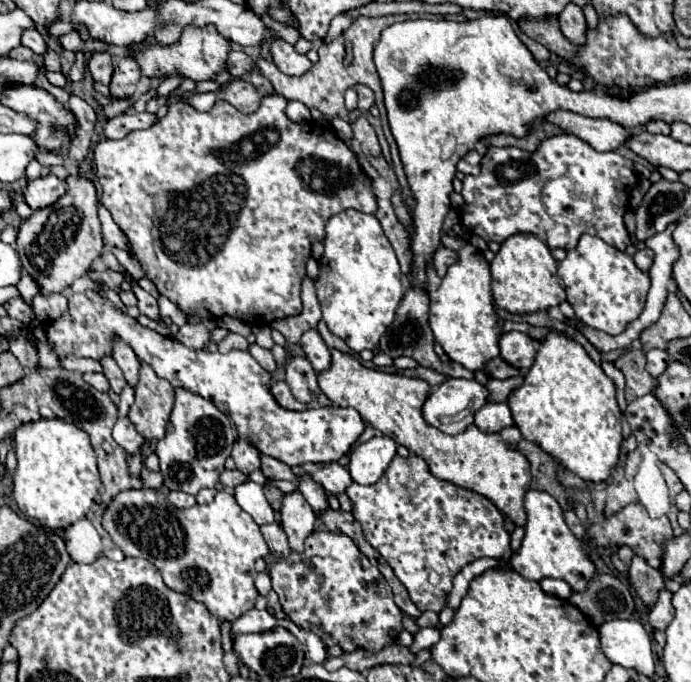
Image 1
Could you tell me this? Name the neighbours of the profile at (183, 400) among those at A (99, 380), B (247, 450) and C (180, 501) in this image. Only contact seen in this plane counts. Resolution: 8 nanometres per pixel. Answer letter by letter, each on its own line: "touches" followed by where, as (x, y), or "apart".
A: apart
B: touches (233, 446)
C: touches (181, 491)

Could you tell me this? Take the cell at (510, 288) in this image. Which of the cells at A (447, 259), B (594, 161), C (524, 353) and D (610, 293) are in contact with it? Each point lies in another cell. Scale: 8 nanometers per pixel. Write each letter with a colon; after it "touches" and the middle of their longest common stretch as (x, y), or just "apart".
A: apart
B: touches (529, 233)
C: apart
D: touches (560, 282)

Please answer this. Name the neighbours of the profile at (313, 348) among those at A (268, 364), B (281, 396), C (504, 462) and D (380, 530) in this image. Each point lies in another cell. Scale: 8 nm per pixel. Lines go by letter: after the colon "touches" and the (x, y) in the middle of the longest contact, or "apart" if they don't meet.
A: apart
B: apart
C: touches (329, 364)
D: apart

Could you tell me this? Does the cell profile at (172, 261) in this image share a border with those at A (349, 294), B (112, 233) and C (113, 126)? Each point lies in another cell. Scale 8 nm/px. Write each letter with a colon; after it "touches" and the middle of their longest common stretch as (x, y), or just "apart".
A: touches (339, 212)
B: touches (116, 224)
C: touches (129, 133)

